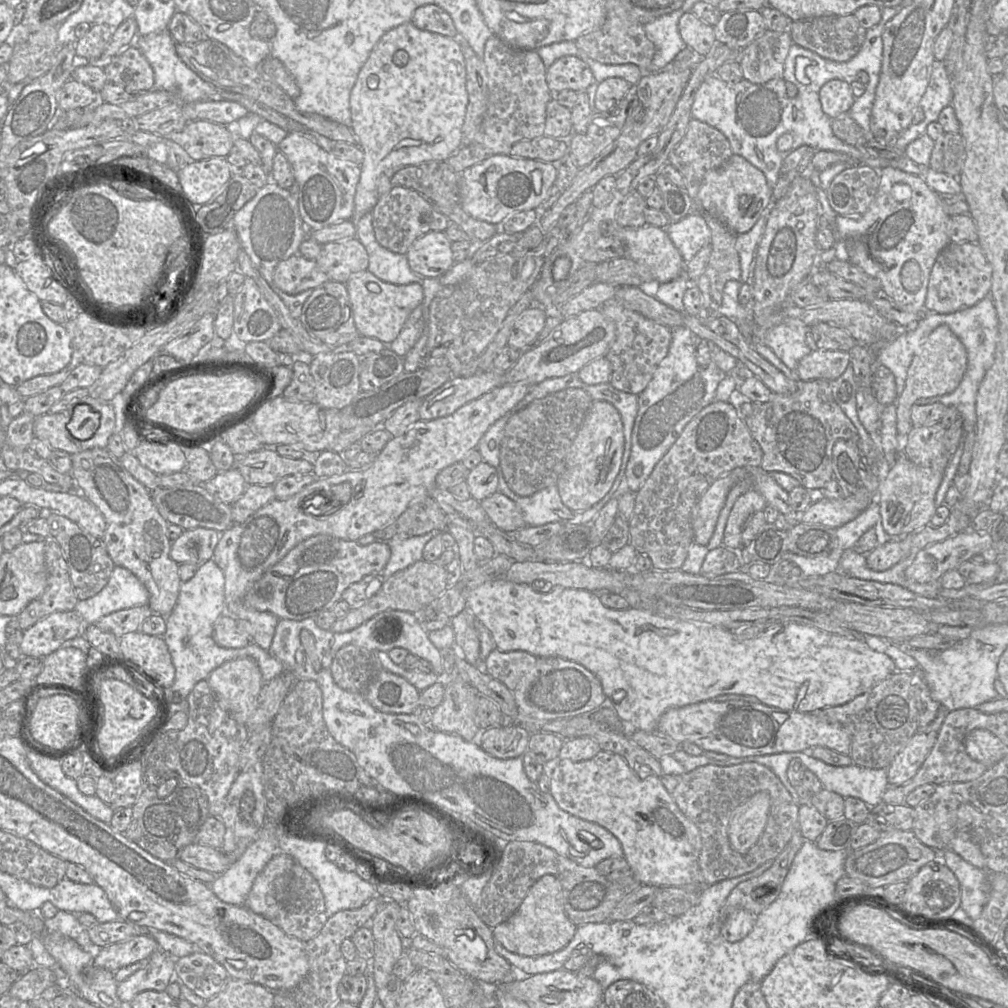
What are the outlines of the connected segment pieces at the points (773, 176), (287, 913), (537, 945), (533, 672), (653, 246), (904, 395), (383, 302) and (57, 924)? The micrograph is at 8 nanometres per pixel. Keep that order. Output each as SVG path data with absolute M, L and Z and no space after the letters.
M886 23L878 24L868 29L861 49L847 62L823 58L793 43L785 60L782 76L766 83L756 84L744 78L738 83L730 83L715 74L708 75L695 93L691 116L721 131L728 139L733 154L744 157L762 171L771 188L776 185L783 159L788 154L780 152L776 147L777 139L784 133L793 136L791 150L810 146L817 151L844 153L851 157L856 165L866 165L869 159L880 158L876 156L875 148L853 147L836 137L832 130L832 119L822 110L819 92L824 84L833 79L849 84L858 83L857 74L861 71L869 75L868 83L878 85L885 25Z
M295 863L286 880L283 906L272 922L286 934L307 942L318 935L328 918L323 893L317 881L307 869Z
M553 875L539 878L529 889L517 911L506 921L492 928L495 942L522 956L554 953L564 948L575 935L577 926L567 917L563 906L561 882Z
M495 648L484 661L484 671L512 692L520 717L546 721L571 718L606 703L599 678L584 666L561 657L539 657L525 651L502 652Z
M606 222L601 224L601 232L605 237L615 237L621 240L625 246L624 257L647 266L652 272L654 281L659 284L673 281L684 273L685 263L679 251L660 227L650 224L642 227L622 227L616 222Z
M946 325L936 328L915 351L907 372L905 388L896 397L897 432L903 443L913 429L911 408L920 398L952 393L960 384L967 369L967 351L959 338Z
M369 271L353 274L346 282L354 324L360 335L392 342L409 314L422 302L423 288L419 283L396 285L384 282Z
M59 911L51 919L44 920L44 927L48 933L60 933L76 941L82 948L93 953L96 951L90 940L88 928L79 923L76 914Z

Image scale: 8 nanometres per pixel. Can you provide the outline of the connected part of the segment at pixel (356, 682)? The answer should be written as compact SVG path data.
M352 644L337 651L330 667L332 677L340 688L363 695L382 669L376 650Z

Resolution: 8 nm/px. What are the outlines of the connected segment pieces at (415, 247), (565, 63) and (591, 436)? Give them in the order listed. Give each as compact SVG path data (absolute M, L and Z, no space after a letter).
M430 231L416 239L406 253L410 269L424 278L438 278L453 264L452 242L444 232Z
M562 56L546 71L548 87L553 92L574 90L586 92L594 80L590 67L577 56Z
M593 401L568 450L565 470L556 483L563 504L581 512L599 502L618 476L623 453L623 423L618 410L606 401Z

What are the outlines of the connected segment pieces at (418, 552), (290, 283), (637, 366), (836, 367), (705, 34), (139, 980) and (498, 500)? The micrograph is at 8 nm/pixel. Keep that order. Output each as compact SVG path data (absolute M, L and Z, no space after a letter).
M431 531L420 536L379 540L383 541L390 548L390 558L380 573L382 573L384 578L388 578L396 572L422 560L424 546L438 533L442 532Z
M293 255L281 261L274 270L273 283L281 291L295 295L307 289L314 289L329 281L315 260Z
M614 299L604 303L601 312L615 323L615 339L605 355L611 364L609 384L619 391L638 395L647 387L658 365L668 354L672 330L624 308Z
M816 350L800 360L796 375L802 381L832 381L839 378L849 364L848 352Z
M691 11L680 17L678 30L686 46L703 57L706 57L717 43L713 26L697 18Z
M158 949L149 959L146 967L118 984L117 995L129 1005L136 995L143 991L165 991L167 986L177 981L175 977L175 958Z
M500 492L488 496L480 504L491 523L505 532L525 527L521 510L516 503Z

